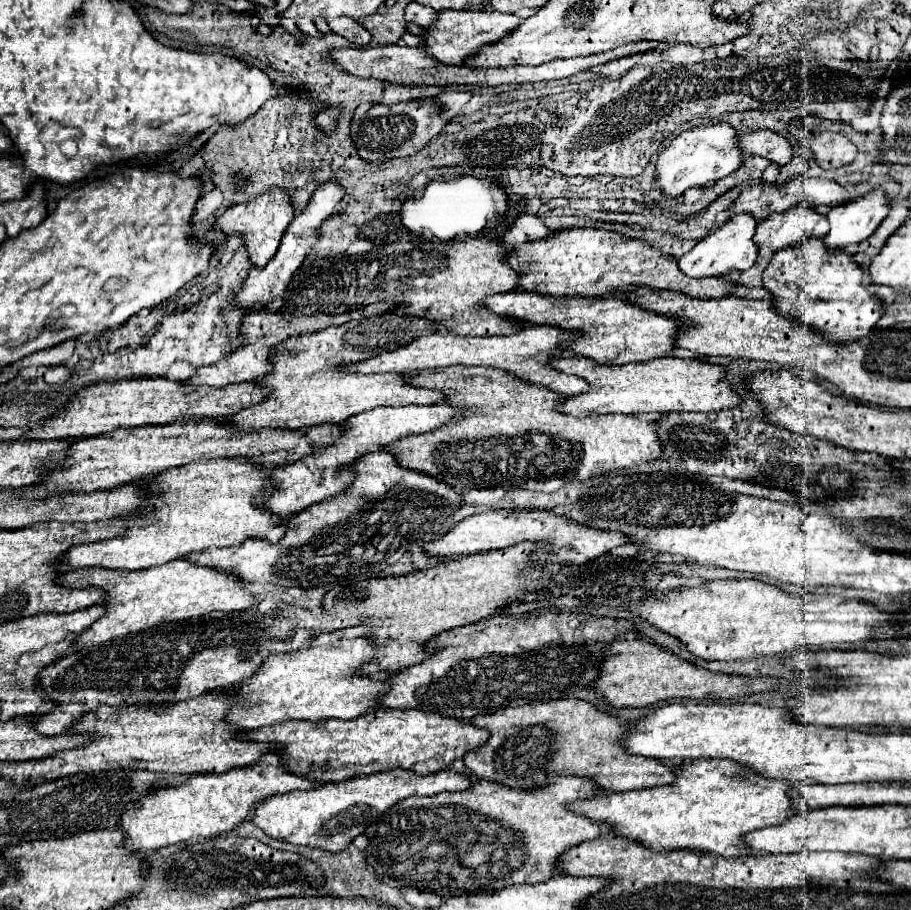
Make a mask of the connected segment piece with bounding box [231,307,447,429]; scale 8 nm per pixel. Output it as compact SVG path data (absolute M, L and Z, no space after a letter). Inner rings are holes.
M399 307L385 315L349 321L339 327L327 327L317 333L303 337L291 337L273 351L273 371L261 379L261 385L271 389L271 395L249 409L231 417L237 429L261 429L261 427L283 427L299 429L317 423L343 423L351 415L375 409L379 405L433 405L447 401L447 395L435 389L417 387L405 373L385 375L363 375L353 371L341 371L341 367L355 365L359 361L377 357L385 351L395 351L409 345L419 335L437 333L441 325L425 315L409 315L407 309Z

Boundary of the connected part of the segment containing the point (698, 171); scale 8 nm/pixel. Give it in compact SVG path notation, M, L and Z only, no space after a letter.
M705 123L677 135L657 159L657 185L669 197L679 197L693 185L711 185L721 177L731 175L743 165L745 151L739 147L739 137L729 123Z

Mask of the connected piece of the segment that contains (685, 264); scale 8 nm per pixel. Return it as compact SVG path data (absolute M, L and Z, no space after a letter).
M739 213L733 219L725 221L719 229L709 233L705 239L701 239L689 253L685 253L679 259L679 267L689 277L719 277L729 275L729 271L743 271L749 269L759 253L757 243L753 241L753 233L757 229L757 219L749 217L749 213Z

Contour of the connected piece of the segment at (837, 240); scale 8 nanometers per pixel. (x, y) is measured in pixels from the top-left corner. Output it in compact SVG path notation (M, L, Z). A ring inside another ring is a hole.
M873 187L849 203L831 207L827 213L831 223L831 231L825 237L827 249L845 249L849 245L859 245L863 239L873 235L887 213L889 199L883 187Z

